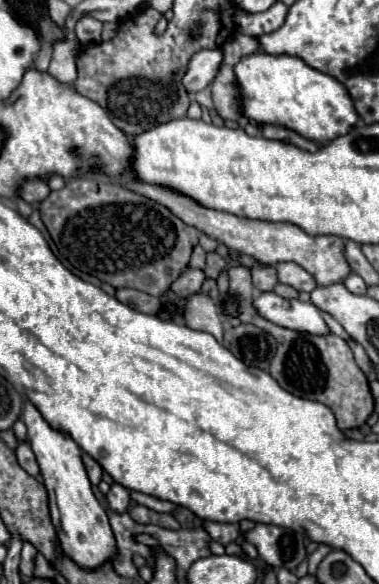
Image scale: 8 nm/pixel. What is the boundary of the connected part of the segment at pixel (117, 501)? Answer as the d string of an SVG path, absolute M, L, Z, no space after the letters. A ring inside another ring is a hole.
M117 483L111 485L111 491L105 495L107 499L107 507L115 513L125 513L131 505L131 499L129 499L129 491Z

